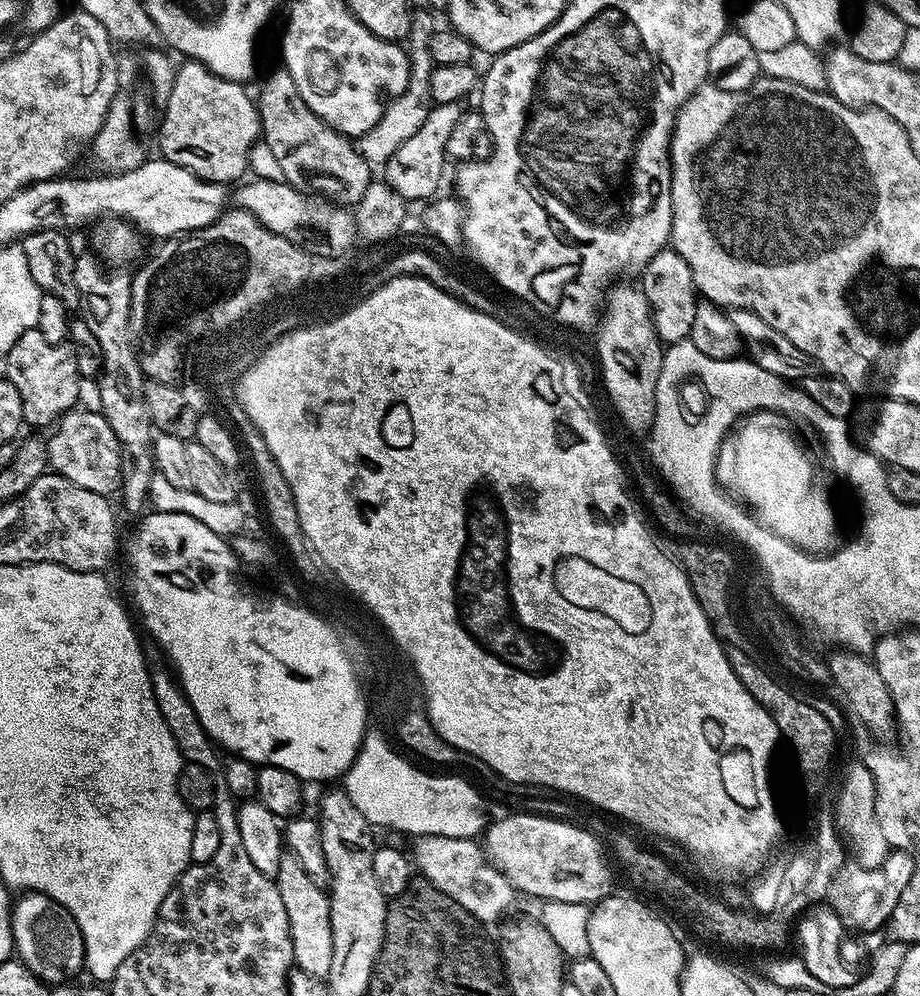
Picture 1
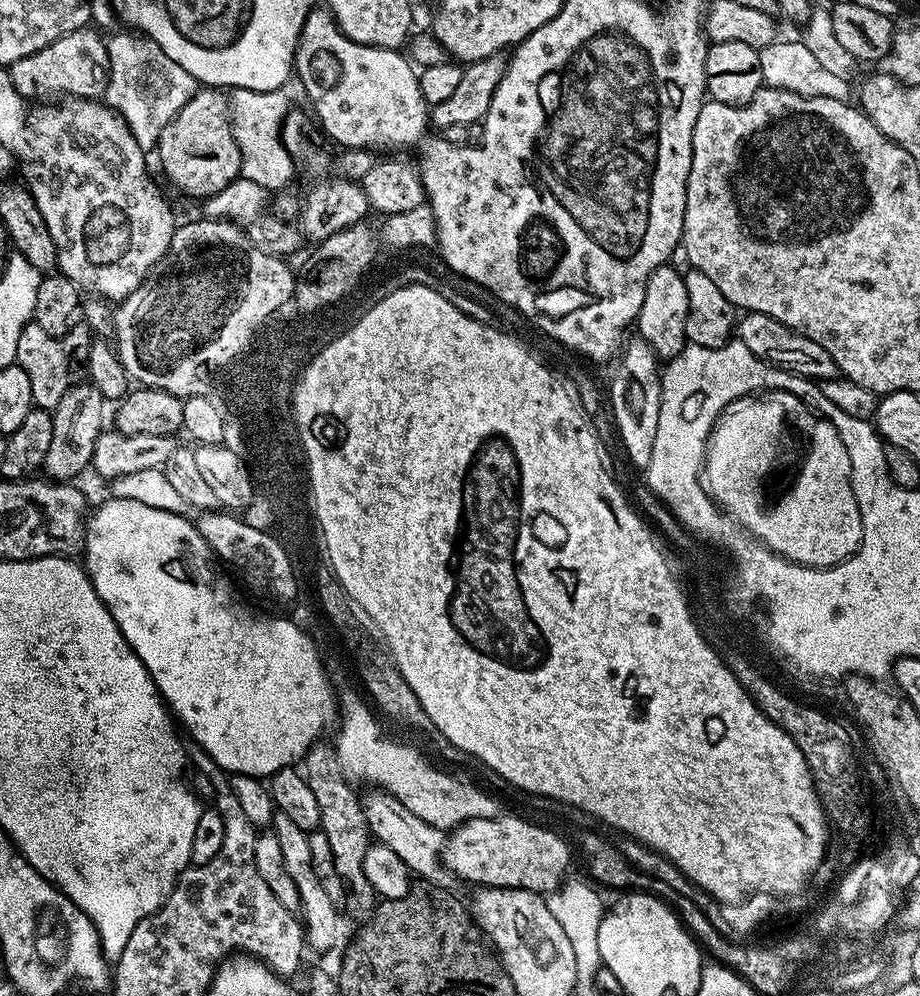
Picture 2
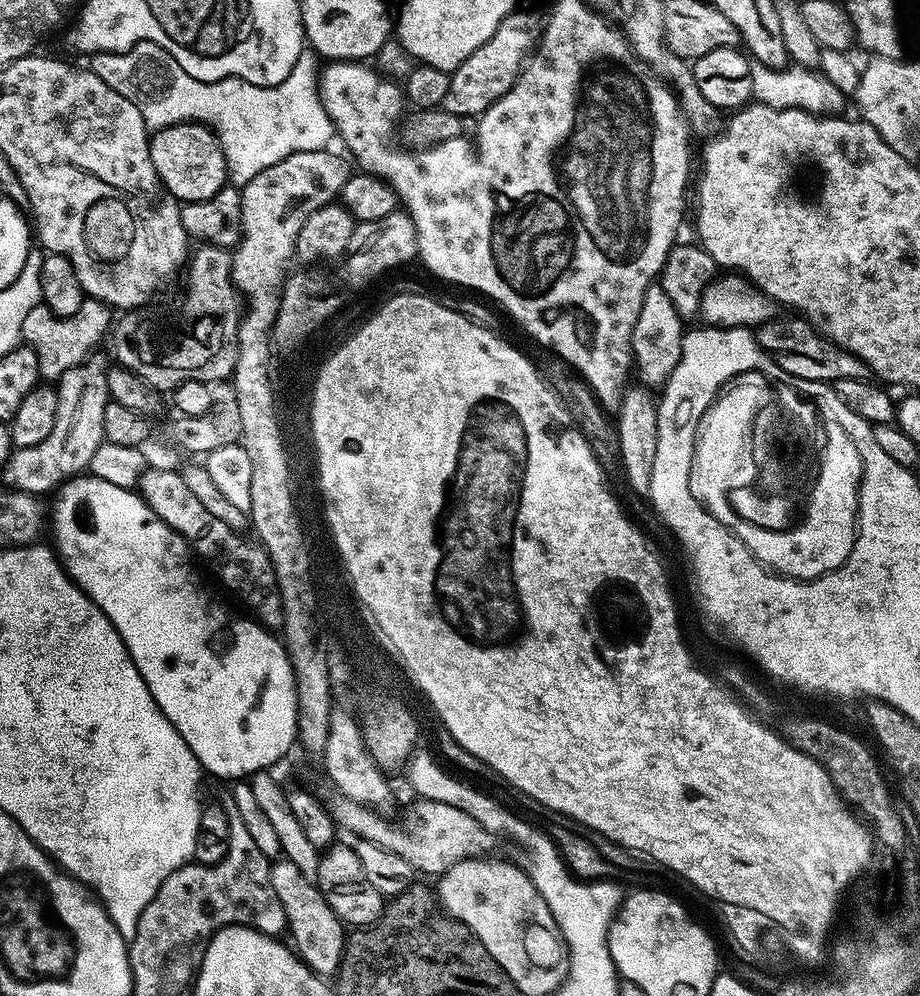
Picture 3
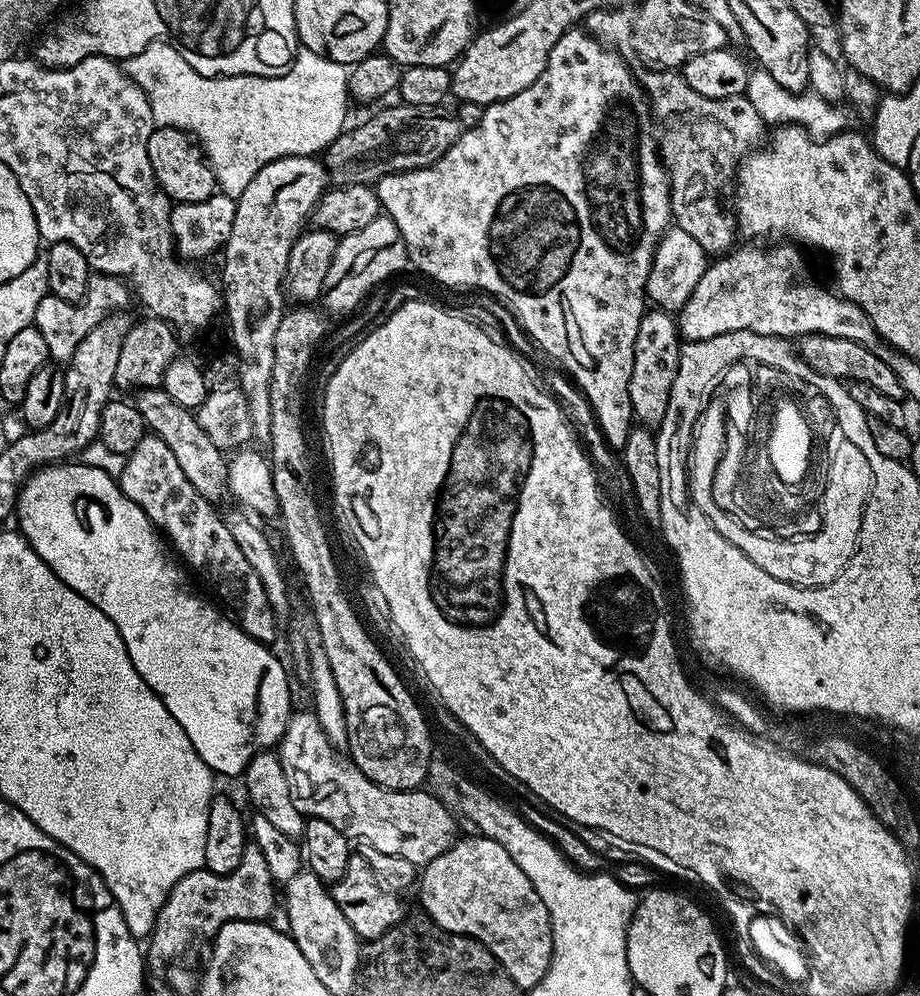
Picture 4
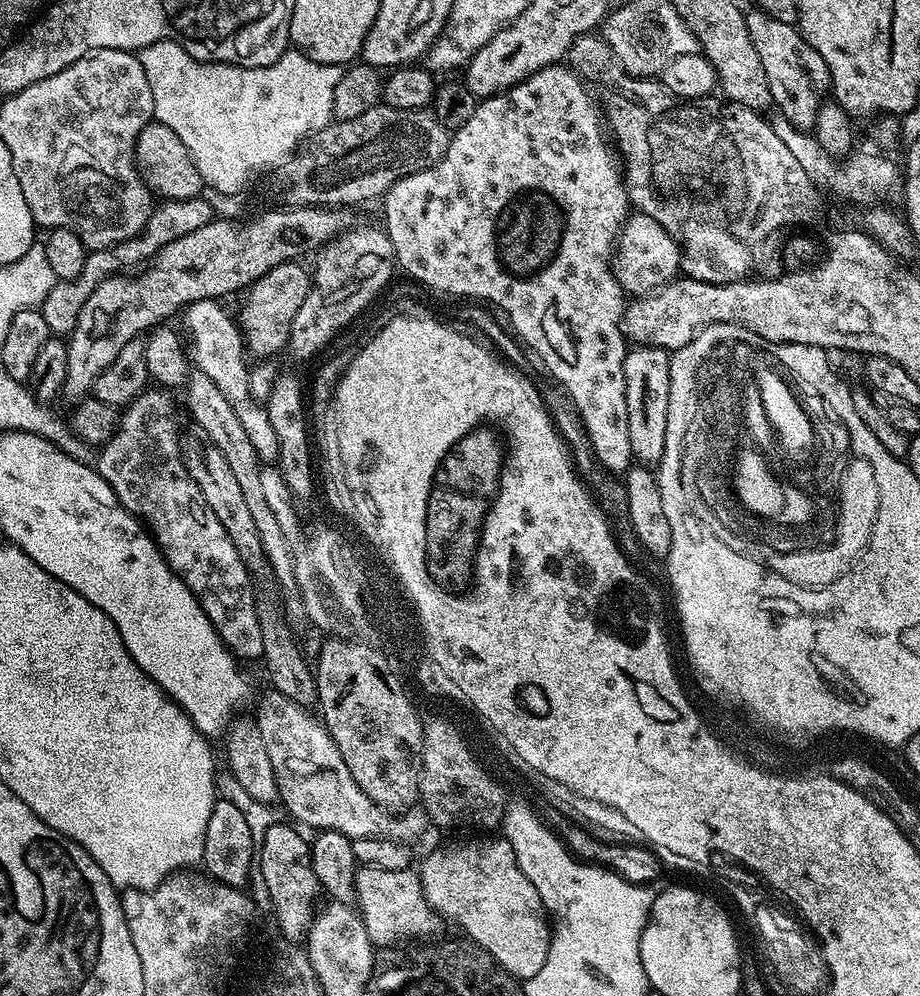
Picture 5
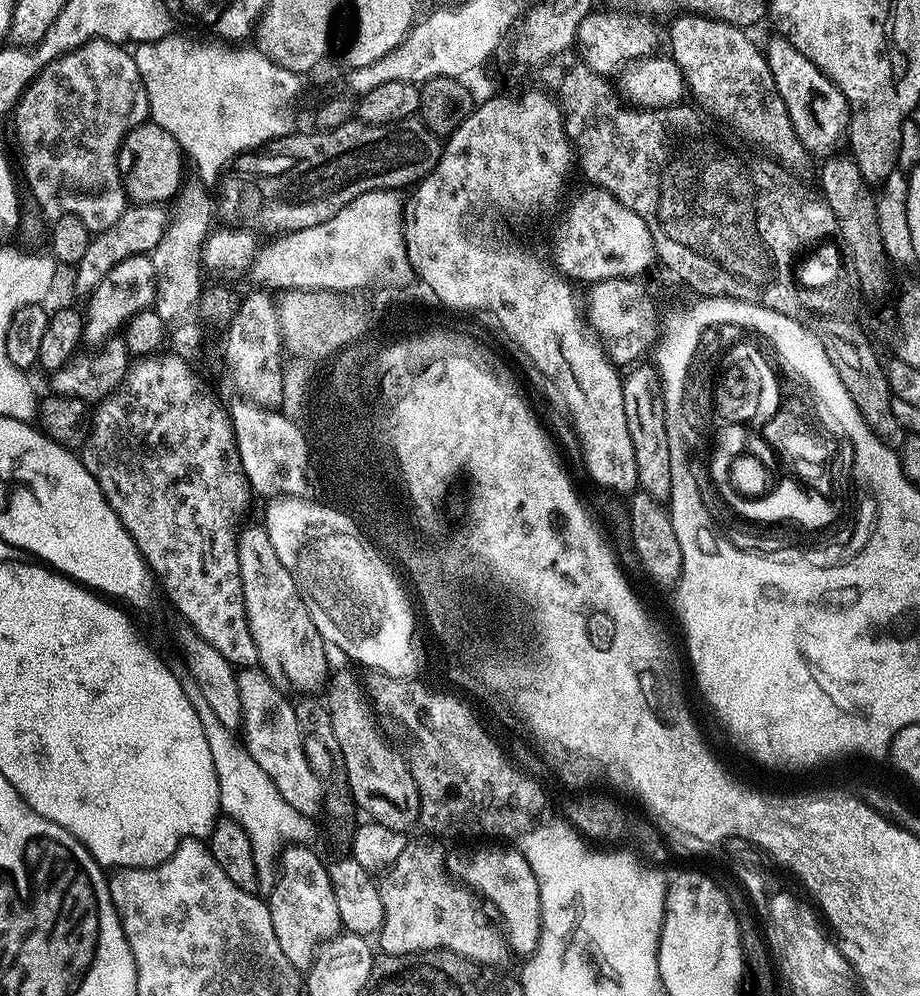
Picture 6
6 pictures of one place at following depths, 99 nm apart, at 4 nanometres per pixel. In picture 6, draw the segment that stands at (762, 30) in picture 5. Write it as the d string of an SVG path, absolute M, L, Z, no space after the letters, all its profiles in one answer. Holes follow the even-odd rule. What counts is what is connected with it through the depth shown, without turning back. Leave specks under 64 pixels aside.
M779 35L768 45L763 45L762 51L770 66L770 74L774 74L774 86L778 86L778 94L782 94L786 110L790 110L794 134L798 134L798 142L802 142L805 153L831 153L848 131L848 100L828 75L818 70L818 66L814 66L814 62L810 62L802 50L788 41L787 35Z

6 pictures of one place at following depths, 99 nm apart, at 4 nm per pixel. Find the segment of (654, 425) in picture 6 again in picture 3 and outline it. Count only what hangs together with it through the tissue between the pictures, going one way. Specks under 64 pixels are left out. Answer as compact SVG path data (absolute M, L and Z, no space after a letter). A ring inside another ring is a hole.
M658 282L649 284L642 302L642 310L638 310L638 322L634 322L632 331L634 372L635 375L640 375L641 385L652 390L663 389L674 366L678 366L685 331L685 321L681 320L678 310L674 310L674 302L670 302L670 294L666 294L666 290Z

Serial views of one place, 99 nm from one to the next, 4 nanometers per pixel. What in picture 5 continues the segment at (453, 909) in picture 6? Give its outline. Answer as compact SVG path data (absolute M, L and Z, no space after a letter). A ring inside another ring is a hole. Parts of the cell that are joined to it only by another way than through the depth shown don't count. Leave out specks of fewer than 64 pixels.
M357 867L355 903L358 905L360 921L366 926L366 934L370 934L370 942L380 950L435 937L435 932L442 925L440 913L430 906L422 890L419 871L412 868L382 870Z

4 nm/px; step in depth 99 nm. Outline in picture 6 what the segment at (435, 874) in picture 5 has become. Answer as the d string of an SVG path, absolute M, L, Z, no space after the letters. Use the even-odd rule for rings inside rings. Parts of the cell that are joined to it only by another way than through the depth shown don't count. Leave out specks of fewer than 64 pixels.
M519 847L512 848L476 848L469 856L460 856L456 861L451 861L450 872L461 885L467 886L477 897L485 896L496 907L500 920L504 923L502 936L513 953L516 952L523 958L528 958L540 946L540 895L538 882L534 878L534 870L530 870L530 862L520 852Z

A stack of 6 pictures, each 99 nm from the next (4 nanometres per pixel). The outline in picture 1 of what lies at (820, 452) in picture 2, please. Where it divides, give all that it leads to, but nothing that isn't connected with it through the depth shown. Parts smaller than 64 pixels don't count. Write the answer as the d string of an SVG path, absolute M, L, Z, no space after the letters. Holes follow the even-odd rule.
M751 412L749 416L743 417L743 419L737 423L736 427L724 437L723 442L720 443L720 449L716 455L716 482L725 492L731 494L735 499L739 500L741 504L747 506L752 515L755 516L760 523L766 525L770 530L774 530L774 532L782 538L786 538L786 540L795 545L796 548L813 554L831 554L837 551L842 544L842 539L840 540L840 524L836 521L836 508L832 505L832 500L828 497L827 490L816 481L816 468L812 465L812 460L808 457L807 450L796 441L795 434L792 433L788 427L790 427L789 421L778 412Z

